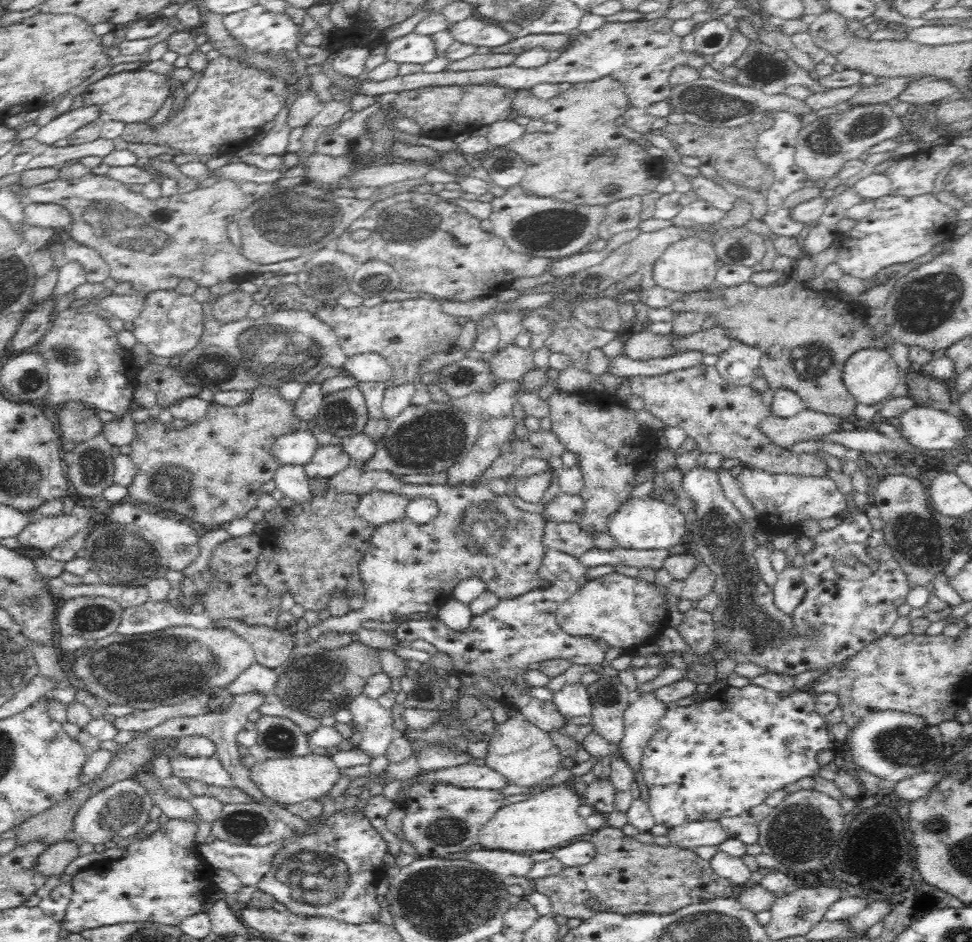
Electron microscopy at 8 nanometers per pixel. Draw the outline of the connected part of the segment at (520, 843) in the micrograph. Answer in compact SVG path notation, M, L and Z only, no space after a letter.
M568 783L552 786L534 792L534 796L525 801L509 803L503 806L479 830L477 846L486 850L506 850L506 852L544 852L557 849L564 842L588 833L584 818L578 815L578 806L582 798L569 788Z

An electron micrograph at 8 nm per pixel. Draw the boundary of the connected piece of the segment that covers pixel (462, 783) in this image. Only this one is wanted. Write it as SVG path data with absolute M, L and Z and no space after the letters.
M486 764L479 765L458 765L447 769L440 769L419 778L420 781L432 783L449 783L458 787L469 787L481 790L499 790L510 785L502 774Z

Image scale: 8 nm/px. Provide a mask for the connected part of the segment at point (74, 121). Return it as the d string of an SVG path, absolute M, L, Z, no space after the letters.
M92 105L62 113L43 127L39 127L35 135L38 142L51 145L60 139L67 138L79 128L90 124L93 120L105 117L100 107Z

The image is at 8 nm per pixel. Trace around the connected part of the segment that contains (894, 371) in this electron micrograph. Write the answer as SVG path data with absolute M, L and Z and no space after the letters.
M871 348L849 356L842 378L856 402L866 406L884 402L901 381L899 366L889 351Z

